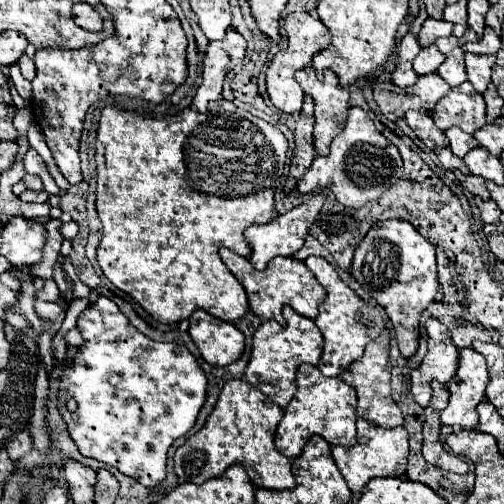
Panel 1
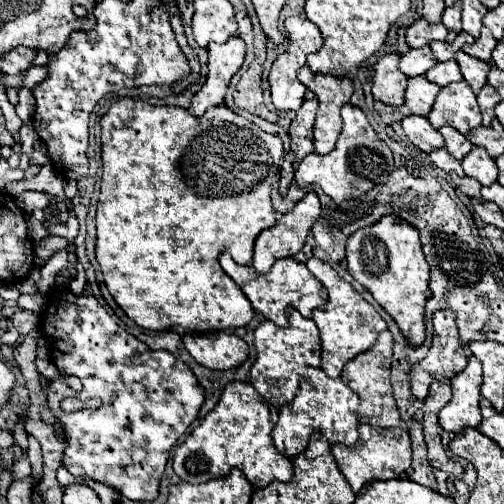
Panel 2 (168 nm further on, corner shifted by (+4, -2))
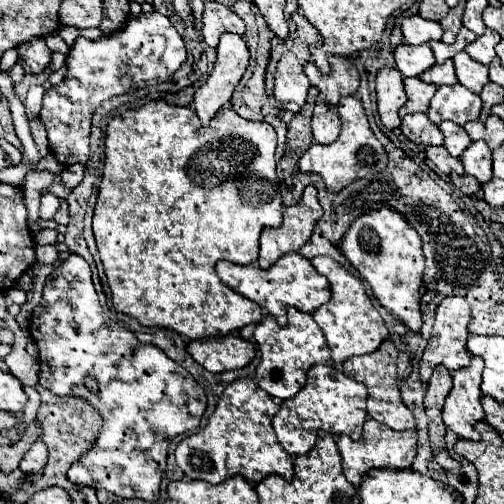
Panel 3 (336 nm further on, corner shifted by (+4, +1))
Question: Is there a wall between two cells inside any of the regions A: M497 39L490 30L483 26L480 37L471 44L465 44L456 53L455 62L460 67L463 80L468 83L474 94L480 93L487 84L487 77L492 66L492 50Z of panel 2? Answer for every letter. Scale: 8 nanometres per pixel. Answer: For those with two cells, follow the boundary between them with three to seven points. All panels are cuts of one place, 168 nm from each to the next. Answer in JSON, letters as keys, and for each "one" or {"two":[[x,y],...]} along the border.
{"A":{"two":[[461,50],[476,58],[485,60],[491,65]]}}

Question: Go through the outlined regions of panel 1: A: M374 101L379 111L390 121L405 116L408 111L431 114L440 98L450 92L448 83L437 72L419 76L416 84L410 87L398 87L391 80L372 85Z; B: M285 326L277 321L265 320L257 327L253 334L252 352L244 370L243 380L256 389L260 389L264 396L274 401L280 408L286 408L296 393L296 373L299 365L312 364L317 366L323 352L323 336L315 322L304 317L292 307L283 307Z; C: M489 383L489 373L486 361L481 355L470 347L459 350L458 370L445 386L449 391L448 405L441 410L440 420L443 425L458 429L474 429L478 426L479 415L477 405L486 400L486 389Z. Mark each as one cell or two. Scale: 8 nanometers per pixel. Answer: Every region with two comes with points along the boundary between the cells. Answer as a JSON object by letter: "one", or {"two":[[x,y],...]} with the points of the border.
{"A":"one","B":"one","C":"one"}

